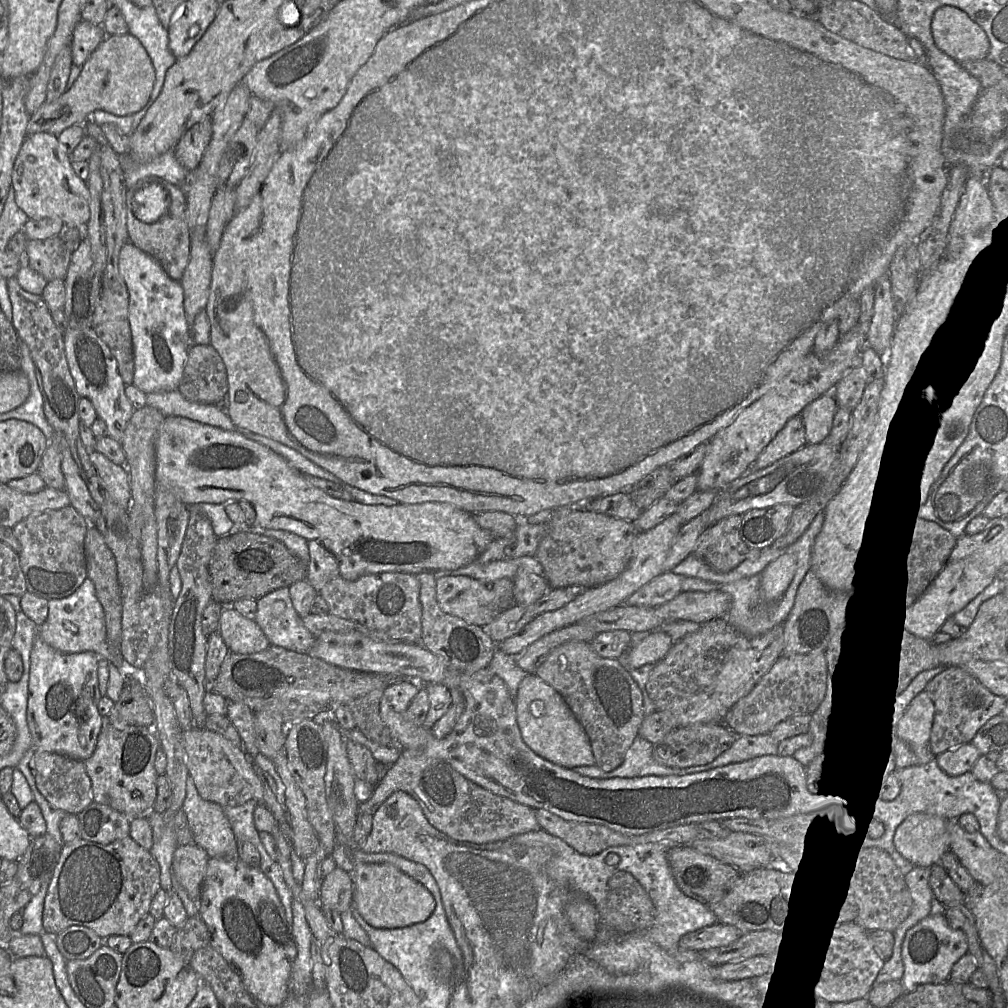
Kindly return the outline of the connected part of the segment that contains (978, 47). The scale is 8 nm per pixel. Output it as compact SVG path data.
M956 7L939 8L931 30L936 47L958 63L988 58L990 44L984 30Z

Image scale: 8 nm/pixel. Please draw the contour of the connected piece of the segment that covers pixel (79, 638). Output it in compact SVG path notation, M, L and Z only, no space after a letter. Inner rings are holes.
M87 577L80 587L68 597L48 600L48 616L39 628L39 636L52 648L63 653L91 651L100 658L108 660L117 668L127 668L121 652L107 640L104 611L99 602L95 586Z

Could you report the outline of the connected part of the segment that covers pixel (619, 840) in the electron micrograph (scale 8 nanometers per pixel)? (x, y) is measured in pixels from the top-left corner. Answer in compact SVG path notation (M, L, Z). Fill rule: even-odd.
M544 809L535 810L540 828L564 840L578 853L598 854L610 846L630 845L631 835L625 835L606 826L567 821Z

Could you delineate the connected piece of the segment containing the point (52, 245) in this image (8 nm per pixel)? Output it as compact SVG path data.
M53 236L45 240L27 240L25 253L29 267L49 282L65 279L72 250L60 236Z

